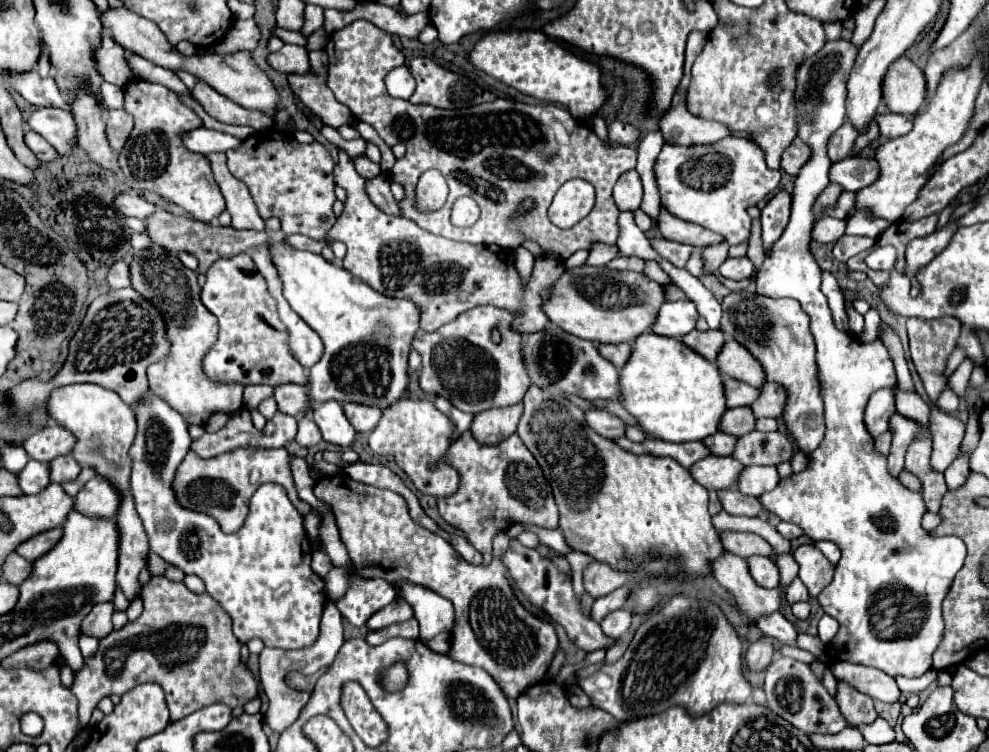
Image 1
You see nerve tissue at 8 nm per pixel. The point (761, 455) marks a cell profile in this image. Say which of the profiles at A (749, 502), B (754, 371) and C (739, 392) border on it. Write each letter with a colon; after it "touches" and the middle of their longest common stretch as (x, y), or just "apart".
A: apart
B: apart
C: apart

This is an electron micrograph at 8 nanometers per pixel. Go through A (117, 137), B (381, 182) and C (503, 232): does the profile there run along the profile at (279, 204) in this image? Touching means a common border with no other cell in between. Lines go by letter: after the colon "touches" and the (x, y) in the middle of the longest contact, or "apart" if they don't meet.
A: apart
B: apart
C: apart

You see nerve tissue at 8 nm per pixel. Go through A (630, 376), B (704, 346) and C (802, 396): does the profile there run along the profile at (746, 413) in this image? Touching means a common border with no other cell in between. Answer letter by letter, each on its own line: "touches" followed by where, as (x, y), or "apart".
A: touches (721, 418)
B: apart
C: apart

